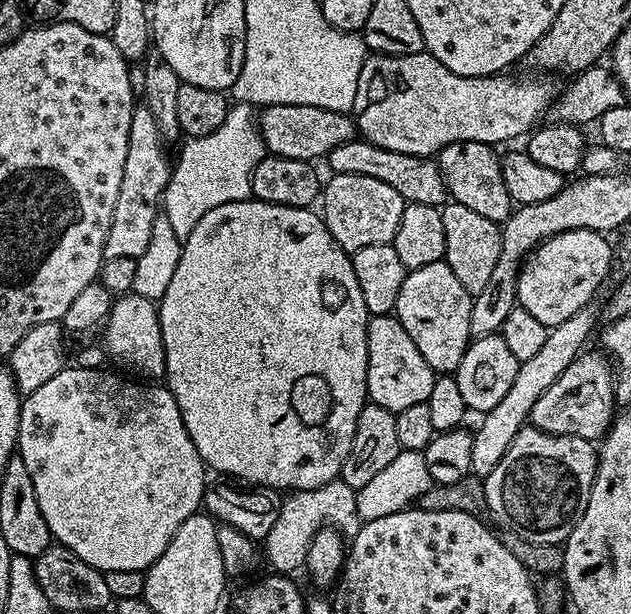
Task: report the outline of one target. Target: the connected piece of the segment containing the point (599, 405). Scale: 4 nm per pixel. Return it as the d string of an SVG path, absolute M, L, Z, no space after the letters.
M600 350L588 351L571 361L571 365L563 369L563 377L535 401L535 409L529 414L532 426L552 435L583 437L590 441L605 438L615 418L615 368Z

